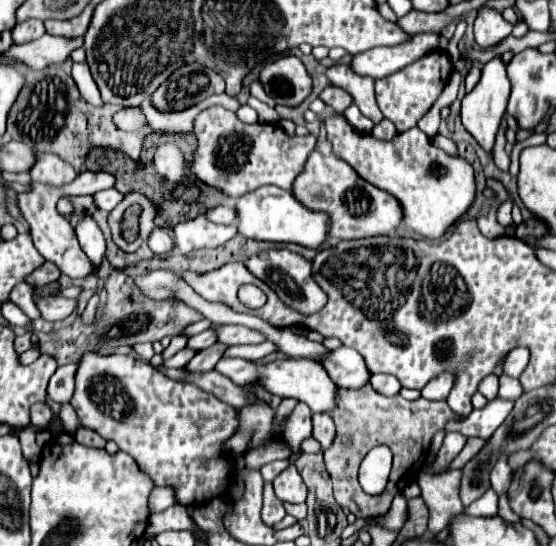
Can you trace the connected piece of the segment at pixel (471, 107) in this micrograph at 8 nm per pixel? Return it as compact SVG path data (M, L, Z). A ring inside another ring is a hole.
M494 57L492 61L484 63L478 85L470 93L466 93L466 97L462 99L462 125L486 151L492 151L494 147L494 137L496 137L500 119L506 113L508 97L510 97L510 79L506 73L506 65L502 57Z

